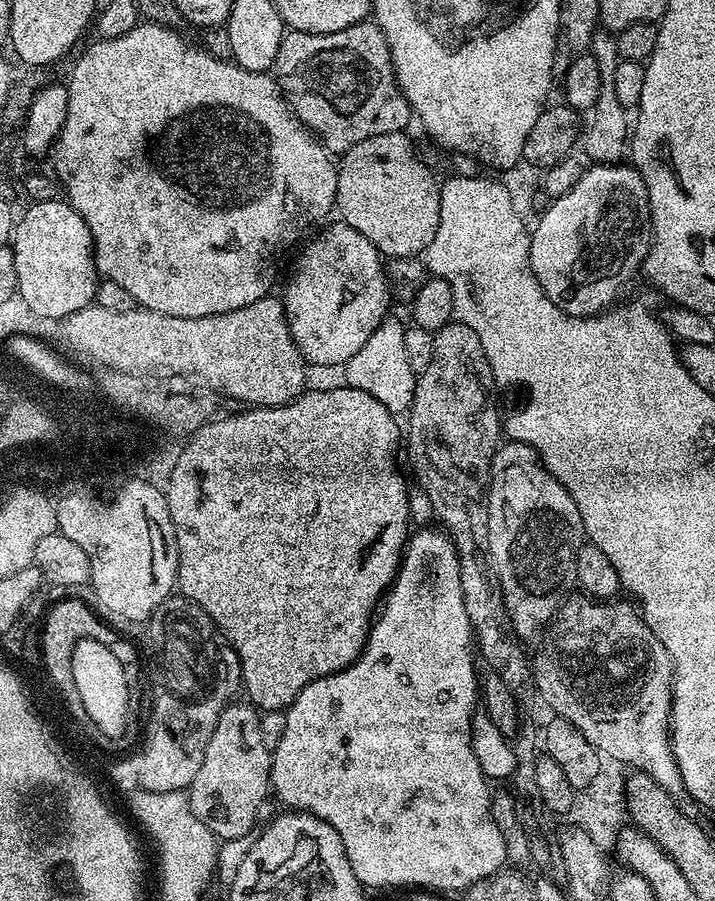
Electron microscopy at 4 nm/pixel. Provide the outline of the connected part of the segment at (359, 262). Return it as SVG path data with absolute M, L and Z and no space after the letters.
M335 223L303 250L285 292L282 292L292 341L309 365L342 366L362 348L381 322L387 319L388 306L392 304L387 273L375 246L348 224Z

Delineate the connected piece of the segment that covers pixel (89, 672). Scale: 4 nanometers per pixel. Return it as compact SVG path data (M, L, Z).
M80 640L74 646L72 655L74 683L78 686L79 697L86 714L90 716L102 735L109 738L120 736L130 728L128 722L128 707L130 697L126 695L126 674L122 674L122 662L114 658L111 647L102 642Z

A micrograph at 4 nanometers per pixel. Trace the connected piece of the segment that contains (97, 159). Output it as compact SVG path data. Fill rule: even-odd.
M141 22L134 30L130 30L130 34L122 34L122 38L97 39L96 44L90 45L77 58L72 77L66 80L66 122L60 137L54 142L50 161L61 186L68 191L68 203L84 219L86 226L90 226L97 273L105 280L118 282L118 286L122 286L122 290L126 290L126 294L130 294L139 307L149 308L158 314L170 314L174 318L206 318L214 314L226 314L230 310L242 310L242 306L250 306L250 302L258 302L273 291L276 267L284 256L284 248L294 247L296 239L307 228L314 227L331 212L333 215L336 208L338 164L328 149L300 123L282 95L280 85L268 72L248 72L232 60L216 60L204 47L196 45L195 48L187 44L174 29L167 24ZM234 192L244 192L244 196L250 196L250 212L252 220L256 218L256 224L226 228L226 224L234 224ZM260 216L266 218L266 224L258 222Z

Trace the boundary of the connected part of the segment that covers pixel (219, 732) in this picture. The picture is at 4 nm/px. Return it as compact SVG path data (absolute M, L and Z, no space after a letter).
M229 703L218 718L218 726L214 726L214 734L206 746L206 754L202 758L202 766L198 774L194 774L194 782L188 785L186 795L190 802L190 810L194 810L194 818L202 822L216 837L217 841L242 838L257 826L256 815L264 804L264 799L270 796L270 781L272 778L272 753L262 743L260 729L261 713L251 703Z

